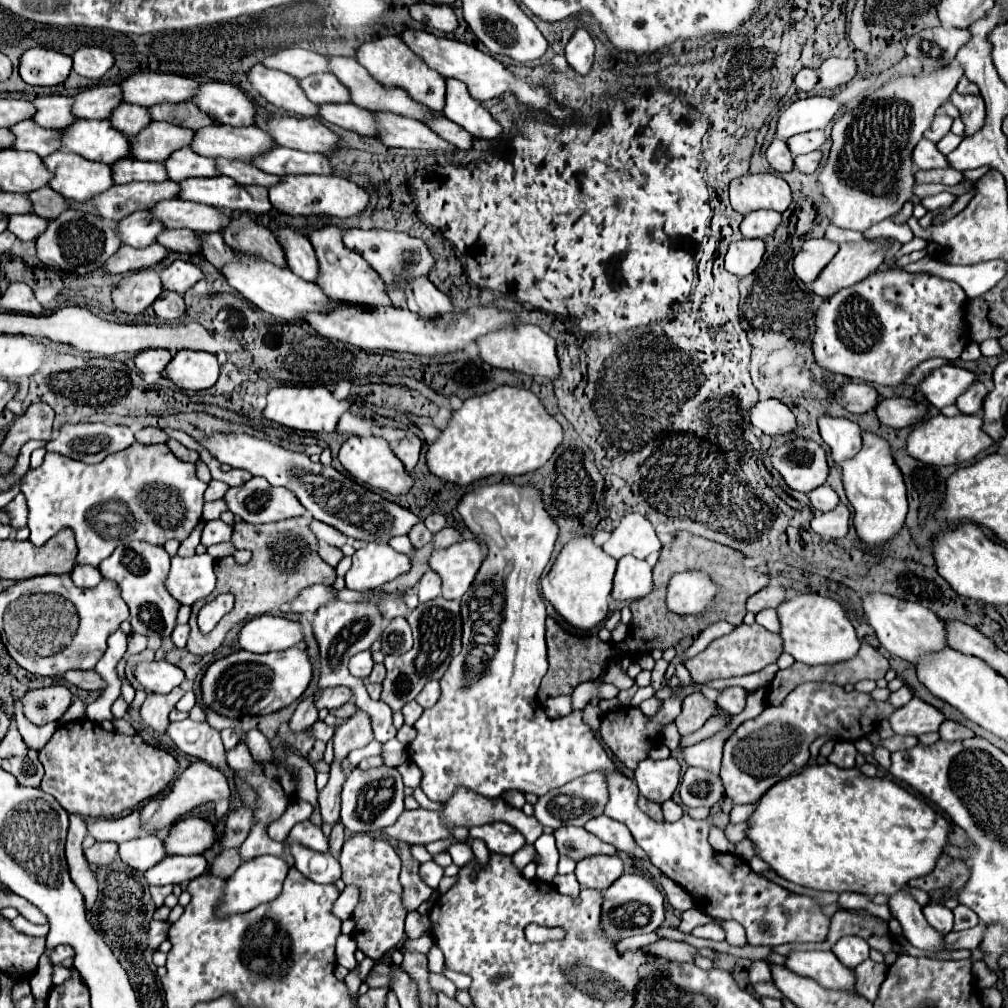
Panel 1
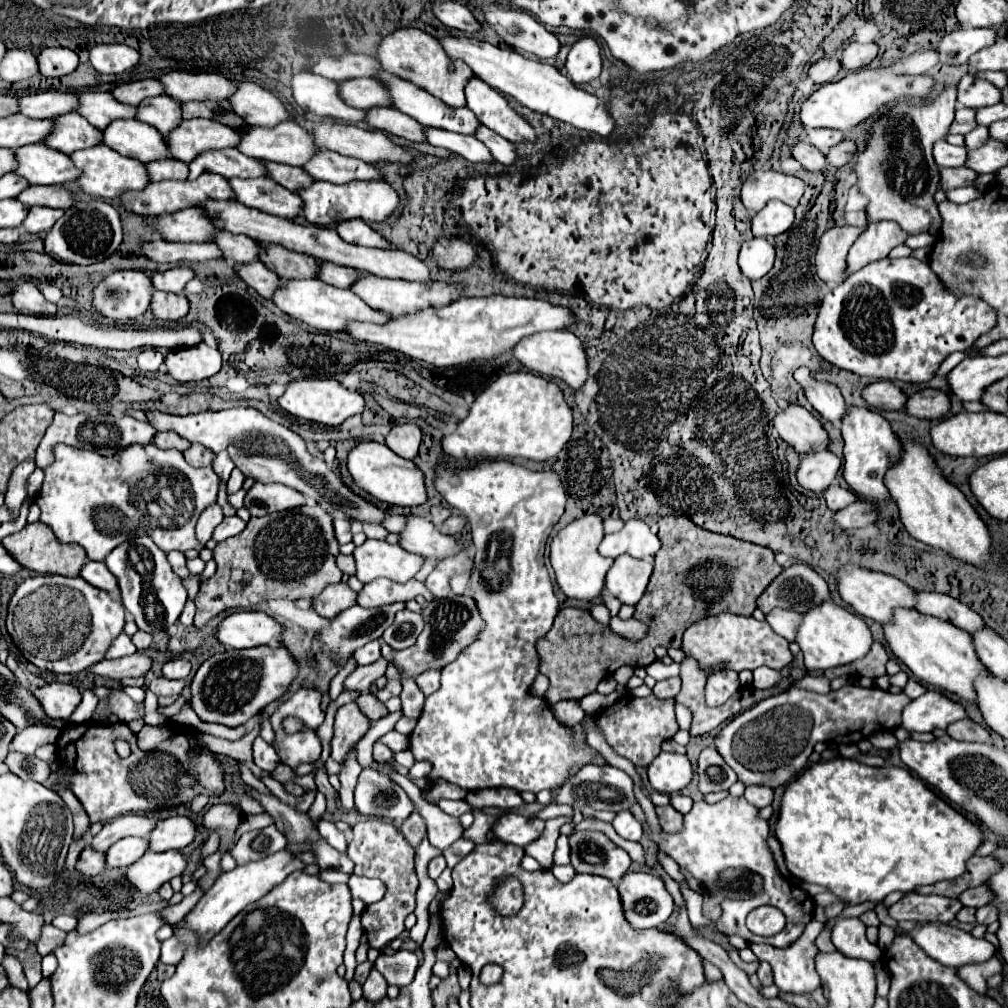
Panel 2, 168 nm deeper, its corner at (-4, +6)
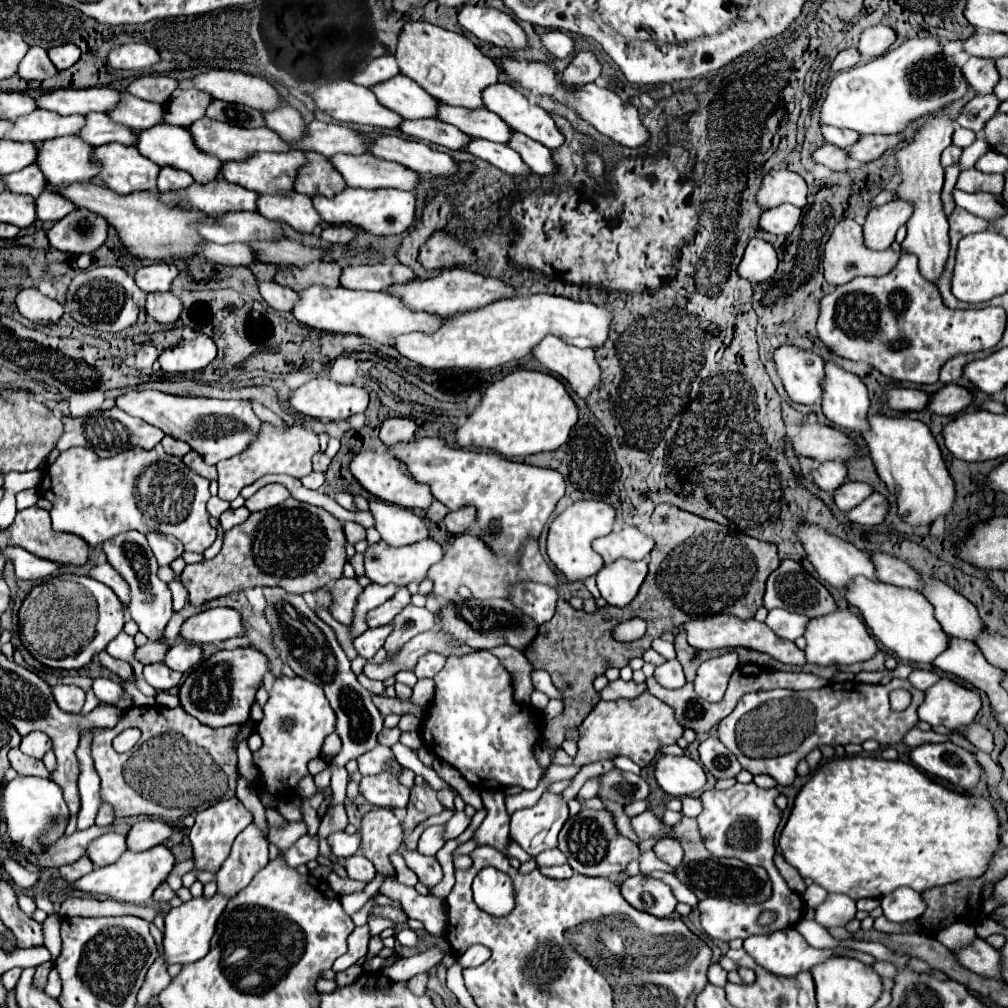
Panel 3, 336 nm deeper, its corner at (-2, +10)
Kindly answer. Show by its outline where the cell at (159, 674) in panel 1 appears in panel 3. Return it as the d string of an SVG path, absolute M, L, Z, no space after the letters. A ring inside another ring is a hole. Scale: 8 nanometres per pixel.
M177 643L173 645L167 655L165 655L165 665L169 669L185 673L189 667L193 667L201 659L201 647L199 645L189 645L189 643Z

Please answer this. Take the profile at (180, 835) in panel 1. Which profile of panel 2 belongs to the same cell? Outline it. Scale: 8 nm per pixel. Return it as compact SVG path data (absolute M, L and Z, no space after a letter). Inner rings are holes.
M169 817L159 819L155 831L149 833L149 851L169 851L183 849L195 837L195 823L189 817Z

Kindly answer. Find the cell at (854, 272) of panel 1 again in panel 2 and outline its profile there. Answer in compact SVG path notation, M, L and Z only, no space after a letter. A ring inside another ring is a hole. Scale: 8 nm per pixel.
M871 221L849 249L847 273L855 273L873 261L885 259L889 251L907 237L909 235L895 221Z

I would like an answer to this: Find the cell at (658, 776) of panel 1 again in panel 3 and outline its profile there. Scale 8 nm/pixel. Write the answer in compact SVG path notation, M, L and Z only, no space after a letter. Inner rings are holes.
M661 755L655 763L655 779L659 787L673 797L683 797L699 791L705 785L705 771L691 757Z

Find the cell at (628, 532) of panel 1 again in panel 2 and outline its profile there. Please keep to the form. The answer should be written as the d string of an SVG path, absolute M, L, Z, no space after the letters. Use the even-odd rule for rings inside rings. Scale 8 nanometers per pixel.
M631 519L625 523L621 531L605 535L605 539L599 545L599 553L603 557L617 557L627 553L631 557L643 559L655 556L659 547L661 547L659 537L641 519Z

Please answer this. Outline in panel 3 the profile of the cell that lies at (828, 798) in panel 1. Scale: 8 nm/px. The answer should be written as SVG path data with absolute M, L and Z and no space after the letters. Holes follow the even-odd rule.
M855 755L855 757L829 759L829 761L821 763L809 775L807 783L801 787L801 791L797 793L797 797L793 801L791 815L789 815L787 825L783 827L781 837L779 837L779 847L783 851L783 857L801 873L801 877L813 879L817 885L821 885L829 893L843 893L843 895L849 895L855 901L859 901L863 897L879 899L887 893L893 893L897 887L911 887L911 889L923 893L925 889L935 887L935 885L953 883L953 881L959 881L963 877L979 877L979 873L985 871L985 865L987 865L989 857L999 847L999 819L997 819L997 813L995 813L995 809L991 807L989 801L985 801L981 797L967 797L967 795L959 795L955 791L949 791L943 785L931 781L923 771L919 771L917 767L913 767L909 763Z

